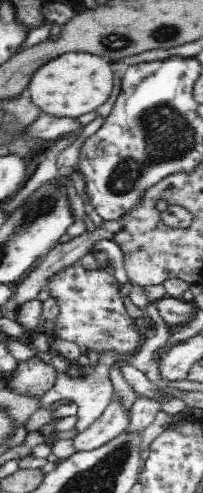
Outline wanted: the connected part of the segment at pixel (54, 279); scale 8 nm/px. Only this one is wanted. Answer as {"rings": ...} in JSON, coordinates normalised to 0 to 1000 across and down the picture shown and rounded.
{"rings":[[[394,527],[256,556],[236,564],[227,584],[241,600],[281,611],[296,627],[291,659],[261,680],[374,694],[409,718],[424,706],[483,714],[517,708],[665,718],[700,698],[685,663],[665,659],[665,649],[616,635],[596,598],[547,576],[557,568],[571,572],[537,552],[498,544],[438,548]]]}

